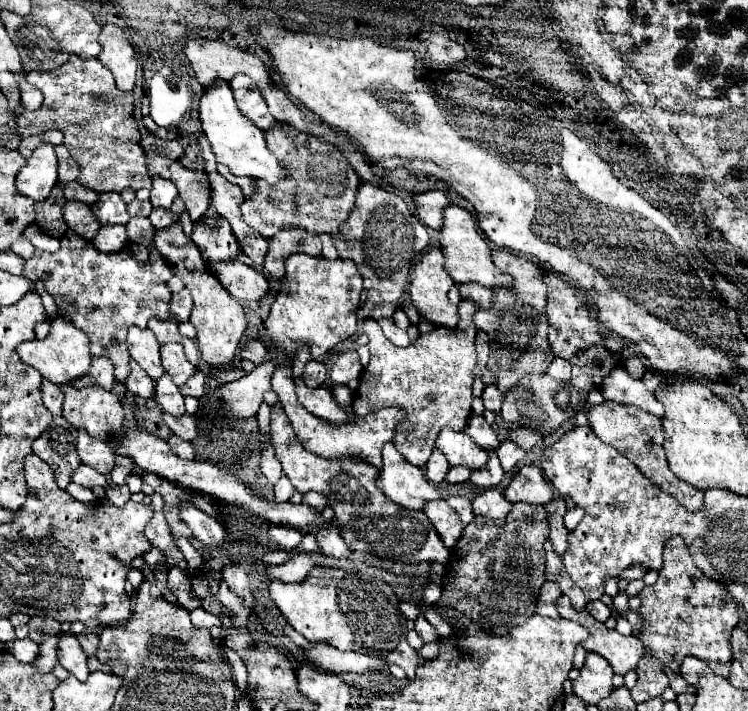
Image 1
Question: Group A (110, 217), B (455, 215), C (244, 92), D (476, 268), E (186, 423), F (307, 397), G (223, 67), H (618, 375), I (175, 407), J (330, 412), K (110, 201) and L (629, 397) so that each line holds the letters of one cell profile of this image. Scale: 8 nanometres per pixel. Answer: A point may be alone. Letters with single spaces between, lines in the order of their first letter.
A K
B D
C
E
F J
G
H L
I

